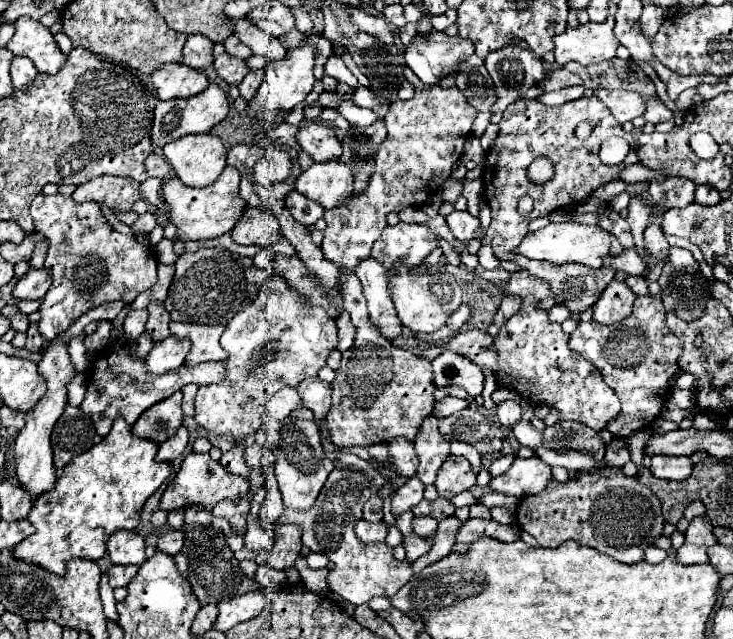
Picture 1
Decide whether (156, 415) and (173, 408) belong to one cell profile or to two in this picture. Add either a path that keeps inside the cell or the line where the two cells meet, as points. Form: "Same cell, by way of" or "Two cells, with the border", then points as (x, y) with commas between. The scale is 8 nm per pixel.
Same cell, by way of (164, 412)

